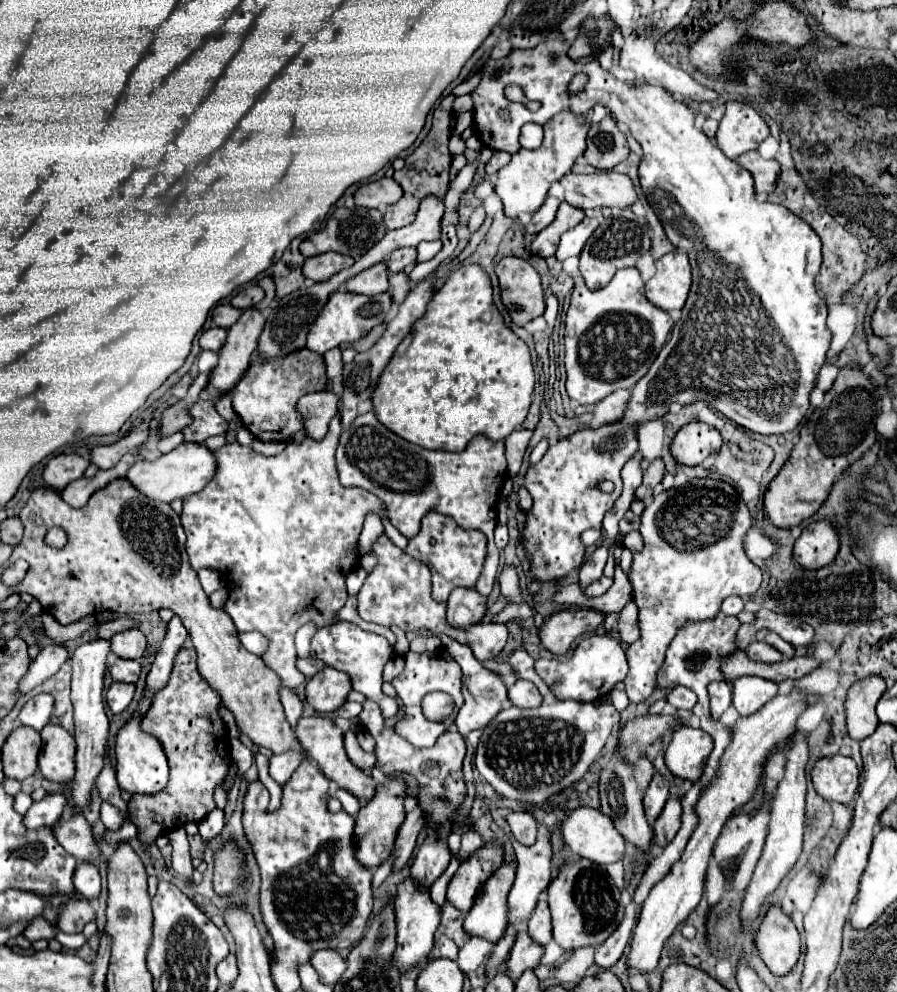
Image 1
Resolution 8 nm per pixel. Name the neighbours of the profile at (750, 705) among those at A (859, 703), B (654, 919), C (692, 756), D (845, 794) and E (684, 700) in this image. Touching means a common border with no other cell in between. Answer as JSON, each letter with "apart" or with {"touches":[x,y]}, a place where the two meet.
{"A":"apart","B":{"touches":[761,707]},"C":"apart","D":"apart","E":"apart"}

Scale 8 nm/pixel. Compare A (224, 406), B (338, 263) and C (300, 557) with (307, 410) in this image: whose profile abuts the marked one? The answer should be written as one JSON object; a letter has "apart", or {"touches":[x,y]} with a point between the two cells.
{"A":"apart","B":"apart","C":{"touches":[326,432]}}

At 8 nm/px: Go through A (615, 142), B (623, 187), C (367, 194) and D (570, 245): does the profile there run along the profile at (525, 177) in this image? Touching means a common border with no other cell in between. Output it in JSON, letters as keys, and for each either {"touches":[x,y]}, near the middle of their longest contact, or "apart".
{"A":{"touches":[586,138]},"B":{"touches":[564,174]},"C":"apart","D":"apart"}

